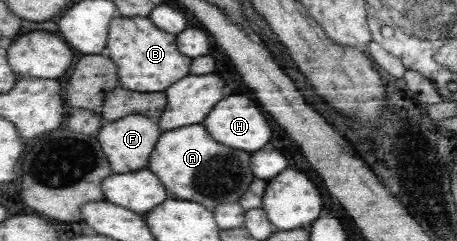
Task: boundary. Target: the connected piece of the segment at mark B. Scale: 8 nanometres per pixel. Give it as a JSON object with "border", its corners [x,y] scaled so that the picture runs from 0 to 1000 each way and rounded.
{"border":[[[298,66],[289,79],[280,71],[249,75],[241,104],[241,237],[267,278],[267,361],[284,361],[289,378],[359,378],[372,361],[372,344],[394,336],[398,320],[416,311],[416,261],[420,245],[398,228],[385,195],[385,154],[376,137],[354,129],[344,104],[337,104],[324,71]]]}

